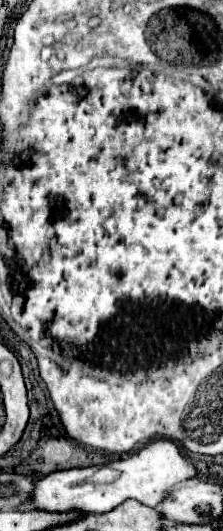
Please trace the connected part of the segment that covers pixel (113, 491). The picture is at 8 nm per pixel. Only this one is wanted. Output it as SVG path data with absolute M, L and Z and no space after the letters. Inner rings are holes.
M160 439L124 461L114 461L108 465L94 465L84 469L54 471L42 479L36 479L28 505L30 509L36 511L48 511L48 513L78 511L82 515L106 513L126 499L136 499L142 505L156 507L160 505L160 499L164 499L168 491L172 491L174 487L178 487L180 483L192 477L196 477L196 467L182 457L178 445Z

